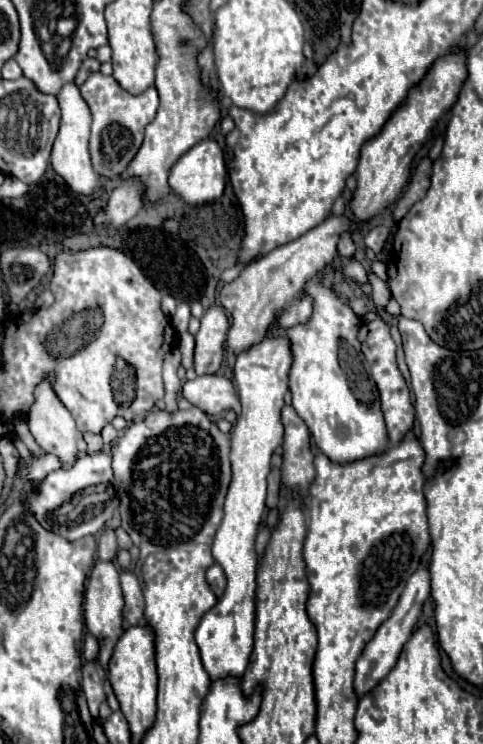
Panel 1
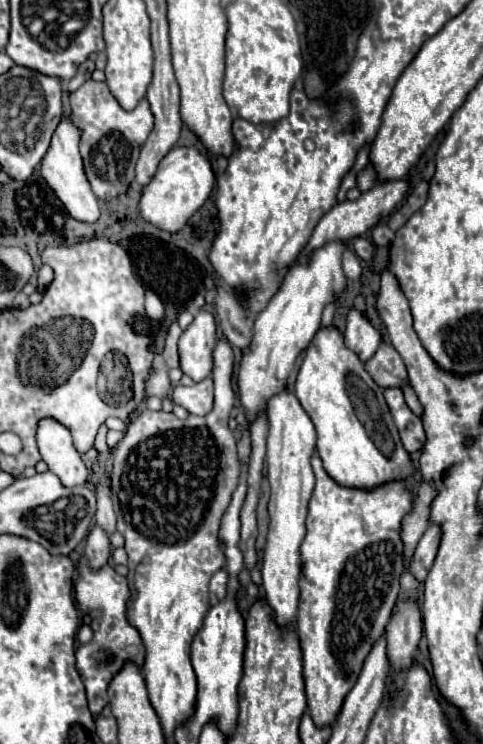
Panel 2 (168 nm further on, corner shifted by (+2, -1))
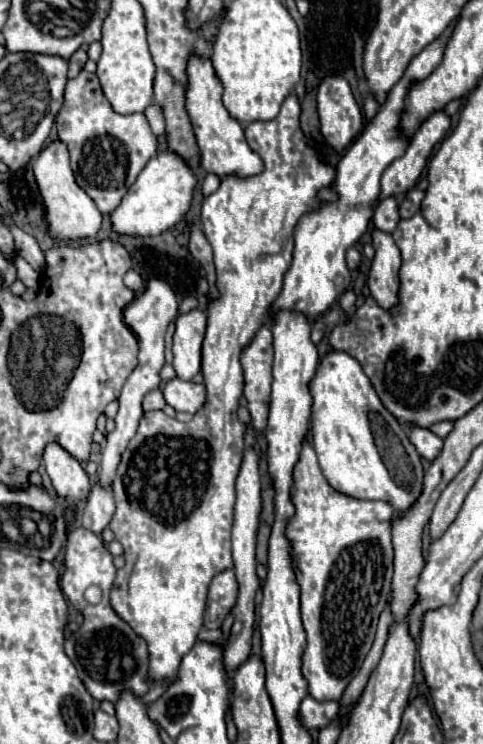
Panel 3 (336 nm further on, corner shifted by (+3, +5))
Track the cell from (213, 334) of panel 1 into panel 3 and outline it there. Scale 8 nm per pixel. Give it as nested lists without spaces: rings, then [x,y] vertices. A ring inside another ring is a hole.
[[[200,309],[178,315],[178,319],[176,319],[172,365],[176,369],[176,375],[184,381],[190,381],[196,373],[200,373],[206,321],[208,321],[208,317]]]

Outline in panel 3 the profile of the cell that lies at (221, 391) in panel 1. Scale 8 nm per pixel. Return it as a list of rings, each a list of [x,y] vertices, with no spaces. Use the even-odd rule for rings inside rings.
[[[170,379],[164,385],[164,399],[168,405],[172,405],[176,411],[188,411],[188,413],[196,413],[204,401],[206,401],[206,387],[192,383],[192,381],[184,381],[184,379]]]

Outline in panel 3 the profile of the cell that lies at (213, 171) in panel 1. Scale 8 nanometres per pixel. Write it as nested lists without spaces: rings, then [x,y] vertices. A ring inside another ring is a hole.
[[[174,151],[156,153],[124,195],[124,201],[110,213],[112,225],[122,235],[160,235],[174,227],[190,209],[198,177],[184,157]]]

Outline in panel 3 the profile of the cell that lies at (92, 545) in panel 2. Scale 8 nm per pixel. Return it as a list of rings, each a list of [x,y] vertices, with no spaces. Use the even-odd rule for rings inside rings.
[[[94,485],[92,491],[90,491],[86,509],[84,509],[82,527],[100,535],[108,527],[112,515],[114,515],[114,495],[112,495],[112,491],[106,491],[106,489],[100,489],[98,485]]]

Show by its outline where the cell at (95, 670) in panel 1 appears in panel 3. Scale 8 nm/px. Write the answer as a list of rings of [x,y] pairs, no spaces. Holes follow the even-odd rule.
[[[76,527],[68,533],[68,541],[66,541],[66,557],[64,557],[64,563],[66,563],[66,571],[62,575],[62,581],[60,581],[60,587],[66,595],[66,599],[72,603],[74,609],[78,609],[82,615],[84,615],[84,623],[82,627],[72,633],[68,639],[66,639],[66,655],[72,659],[72,663],[76,665],[78,669],[78,677],[82,679],[82,683],[86,685],[86,689],[90,691],[90,695],[98,701],[116,701],[118,699],[118,693],[124,691],[124,689],[132,689],[136,695],[144,695],[148,691],[148,651],[146,651],[146,641],[142,637],[138,637],[132,627],[122,621],[112,605],[110,605],[110,589],[114,585],[114,579],[116,579],[116,567],[112,565],[112,555],[106,551],[102,539],[98,535],[94,535],[92,531],[84,529],[84,527]]]

